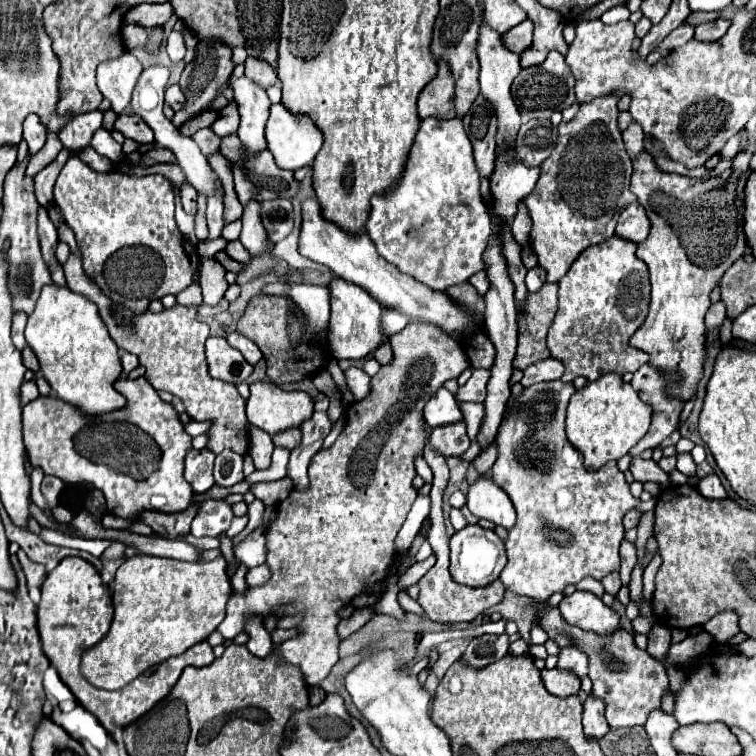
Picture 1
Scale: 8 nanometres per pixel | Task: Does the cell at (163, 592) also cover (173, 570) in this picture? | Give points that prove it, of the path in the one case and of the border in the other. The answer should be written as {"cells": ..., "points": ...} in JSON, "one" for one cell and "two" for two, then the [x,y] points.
{"cells":"one","points":[[167,580]]}

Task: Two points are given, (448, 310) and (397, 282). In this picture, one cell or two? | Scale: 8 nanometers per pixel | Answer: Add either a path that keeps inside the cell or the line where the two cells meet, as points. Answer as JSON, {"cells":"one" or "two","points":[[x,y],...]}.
{"cells":"one","points":[[423,299]]}

